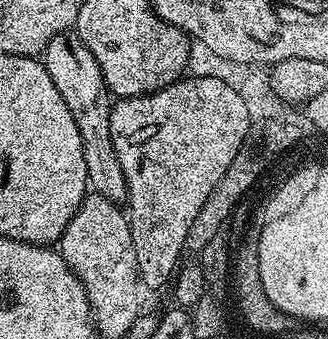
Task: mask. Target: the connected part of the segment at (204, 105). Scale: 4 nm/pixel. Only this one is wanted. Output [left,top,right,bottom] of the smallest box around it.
[111,75,251,288]

